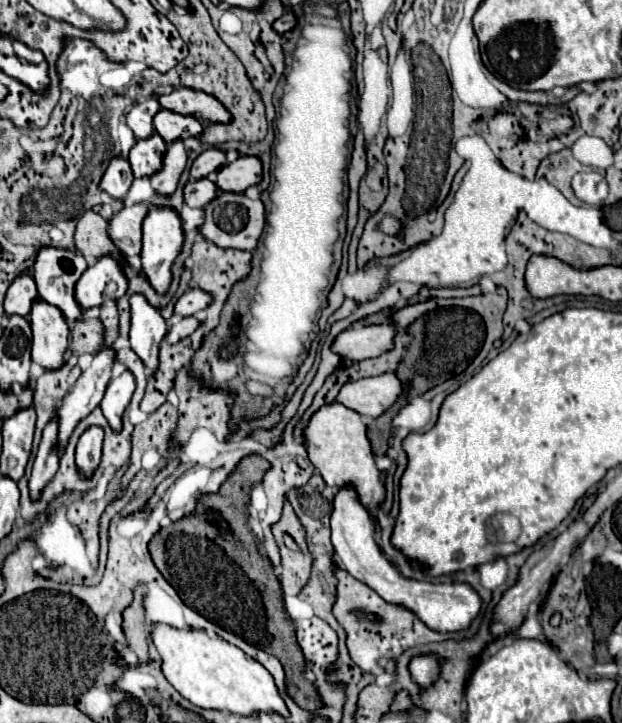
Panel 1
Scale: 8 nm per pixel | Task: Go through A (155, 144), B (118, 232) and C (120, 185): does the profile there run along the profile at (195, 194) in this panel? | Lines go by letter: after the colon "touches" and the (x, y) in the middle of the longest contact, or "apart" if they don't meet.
A: apart
B: apart
C: apart

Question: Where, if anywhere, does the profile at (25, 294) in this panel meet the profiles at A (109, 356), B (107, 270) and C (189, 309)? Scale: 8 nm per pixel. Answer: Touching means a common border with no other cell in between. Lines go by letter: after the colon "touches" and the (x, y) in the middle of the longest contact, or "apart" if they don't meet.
A: apart
B: apart
C: apart

